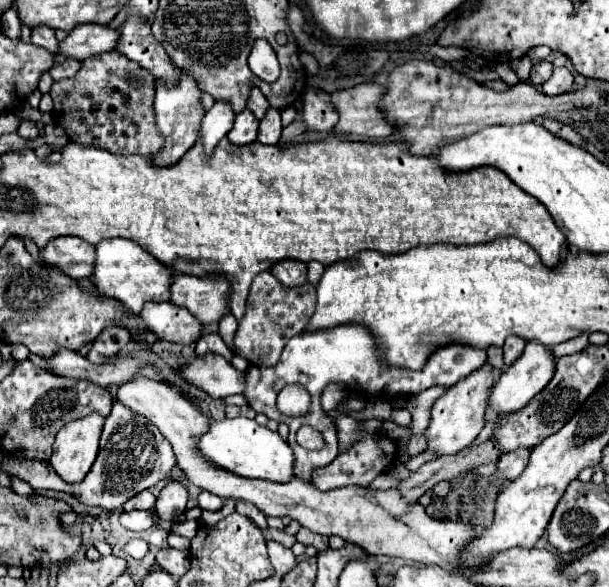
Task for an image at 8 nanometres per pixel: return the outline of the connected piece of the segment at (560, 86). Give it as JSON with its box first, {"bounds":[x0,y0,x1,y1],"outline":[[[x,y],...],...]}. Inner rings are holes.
{"bounds":[541,67,575,95],"outline":[[[555,67],[551,79],[541,89],[545,95],[561,95],[561,93],[571,91],[573,85],[575,85],[573,73],[567,67]]]}

